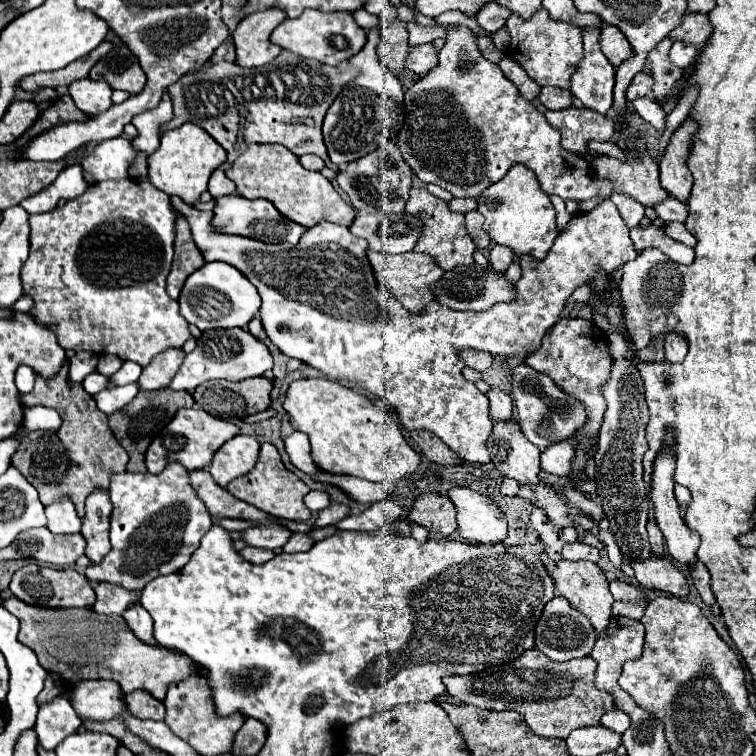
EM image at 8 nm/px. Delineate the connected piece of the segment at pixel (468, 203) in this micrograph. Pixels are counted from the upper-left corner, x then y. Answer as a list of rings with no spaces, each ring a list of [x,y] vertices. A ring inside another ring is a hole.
[[[453,198],[453,200],[449,202],[449,208],[451,208],[453,212],[465,214],[465,212],[477,208],[477,200],[471,200],[471,198]]]

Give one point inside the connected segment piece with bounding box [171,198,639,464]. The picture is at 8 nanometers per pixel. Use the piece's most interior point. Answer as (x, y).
(322, 304)

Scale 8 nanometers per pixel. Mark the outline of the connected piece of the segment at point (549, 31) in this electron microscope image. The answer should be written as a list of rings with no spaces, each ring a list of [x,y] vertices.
[[[539,10],[529,20],[511,14],[505,22],[505,28],[511,36],[509,56],[517,60],[539,86],[551,84],[567,90],[571,88],[571,76],[577,70],[579,60],[583,58],[583,38],[579,26],[569,22],[557,22],[549,18],[547,10]]]

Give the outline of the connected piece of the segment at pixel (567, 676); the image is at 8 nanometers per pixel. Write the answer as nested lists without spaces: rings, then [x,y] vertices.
[[[533,648],[527,650],[521,658],[503,664],[493,666],[489,670],[483,670],[481,674],[467,674],[467,676],[445,676],[443,684],[447,688],[447,694],[463,704],[473,704],[485,710],[515,710],[519,712],[529,728],[543,738],[567,738],[571,730],[581,726],[597,726],[603,712],[613,710],[615,702],[609,692],[601,692],[595,688],[595,670],[597,664],[591,656],[579,658],[579,660],[567,660],[567,662],[553,662],[549,660],[541,650]]]

